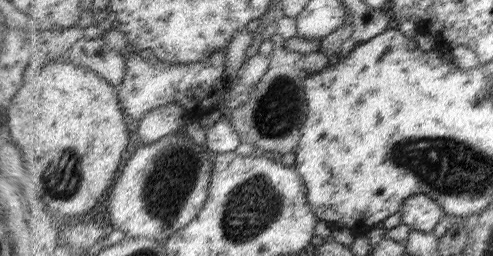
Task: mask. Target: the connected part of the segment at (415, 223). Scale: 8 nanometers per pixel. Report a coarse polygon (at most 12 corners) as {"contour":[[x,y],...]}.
{"contour":[[425,193],[403,207],[403,221],[434,232],[447,214]]}

